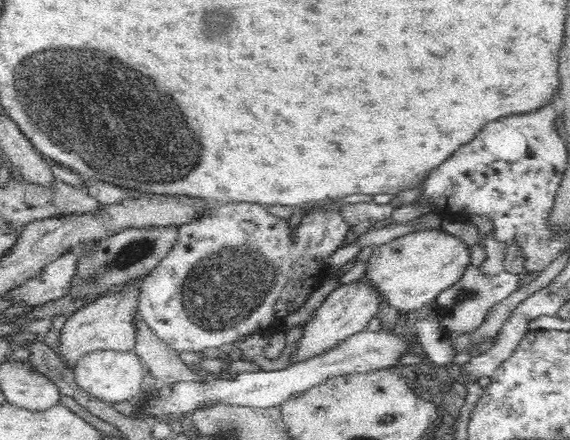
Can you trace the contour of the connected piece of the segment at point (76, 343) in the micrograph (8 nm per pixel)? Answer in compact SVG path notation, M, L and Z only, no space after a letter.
M130 280L130 287L115 295L105 295L83 306L70 315L62 326L58 353L61 361L71 369L81 356L99 350L132 351L136 345L136 327L133 320L138 315L140 280Z

